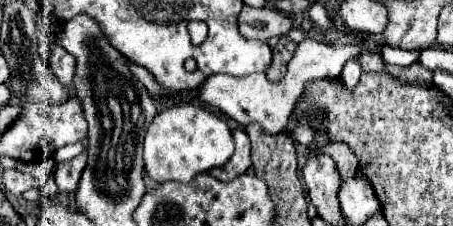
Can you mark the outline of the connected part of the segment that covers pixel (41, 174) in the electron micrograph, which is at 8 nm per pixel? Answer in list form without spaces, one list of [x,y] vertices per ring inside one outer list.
[[[52,157],[45,158],[41,162],[18,161],[16,165],[17,170],[21,170],[21,172],[27,172],[27,174],[35,176],[35,178],[37,178],[37,182],[39,182],[39,186],[43,186],[43,184],[48,181],[54,167],[55,161]]]

